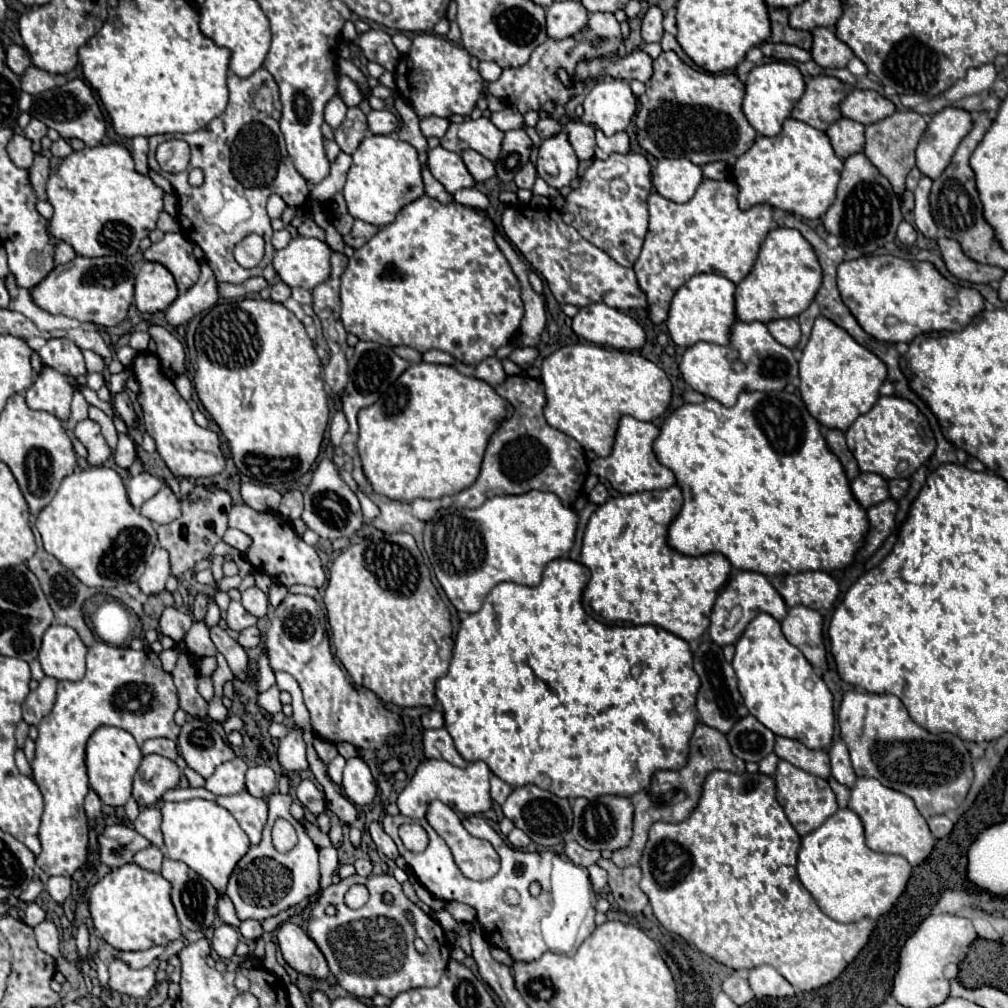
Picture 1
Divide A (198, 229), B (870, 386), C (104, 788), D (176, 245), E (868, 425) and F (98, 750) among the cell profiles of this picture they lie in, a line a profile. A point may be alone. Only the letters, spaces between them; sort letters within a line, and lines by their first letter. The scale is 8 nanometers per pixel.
A
B
C F
D
E

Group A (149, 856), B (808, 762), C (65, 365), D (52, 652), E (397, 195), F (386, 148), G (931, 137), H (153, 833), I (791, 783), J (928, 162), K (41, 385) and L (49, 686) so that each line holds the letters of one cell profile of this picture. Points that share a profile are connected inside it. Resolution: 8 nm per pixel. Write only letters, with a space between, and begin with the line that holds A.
A
B
C
D
E F
G J
H
I
K
L

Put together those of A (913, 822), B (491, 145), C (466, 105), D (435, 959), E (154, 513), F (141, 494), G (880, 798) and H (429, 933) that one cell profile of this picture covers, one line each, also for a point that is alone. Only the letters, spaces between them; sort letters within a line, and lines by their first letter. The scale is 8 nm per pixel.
A G
B
C
D H
E
F

